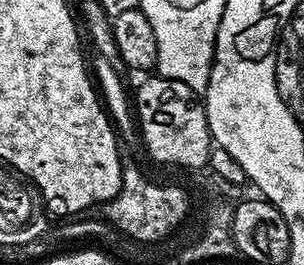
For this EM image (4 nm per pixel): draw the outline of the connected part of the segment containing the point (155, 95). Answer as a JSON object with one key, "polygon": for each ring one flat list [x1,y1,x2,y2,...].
{"polygon":[[152,75,149,81,144,81,136,89,134,97,134,113,138,118,138,133,144,139,148,153,156,161,164,165,177,165,180,169,204,169,208,164,208,156,214,148,212,132,208,126,208,116,204,114,201,98,186,87,186,83,171,81,159,75]]}

